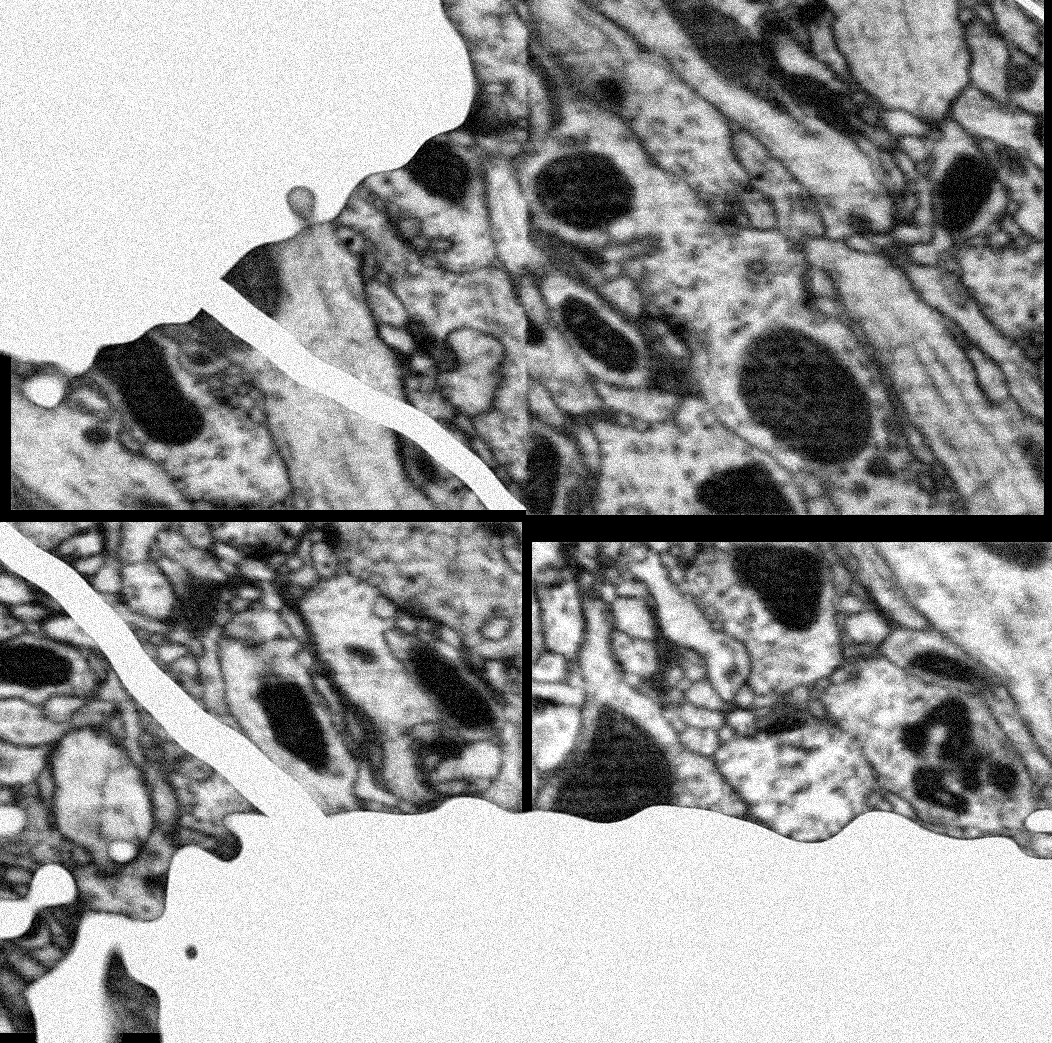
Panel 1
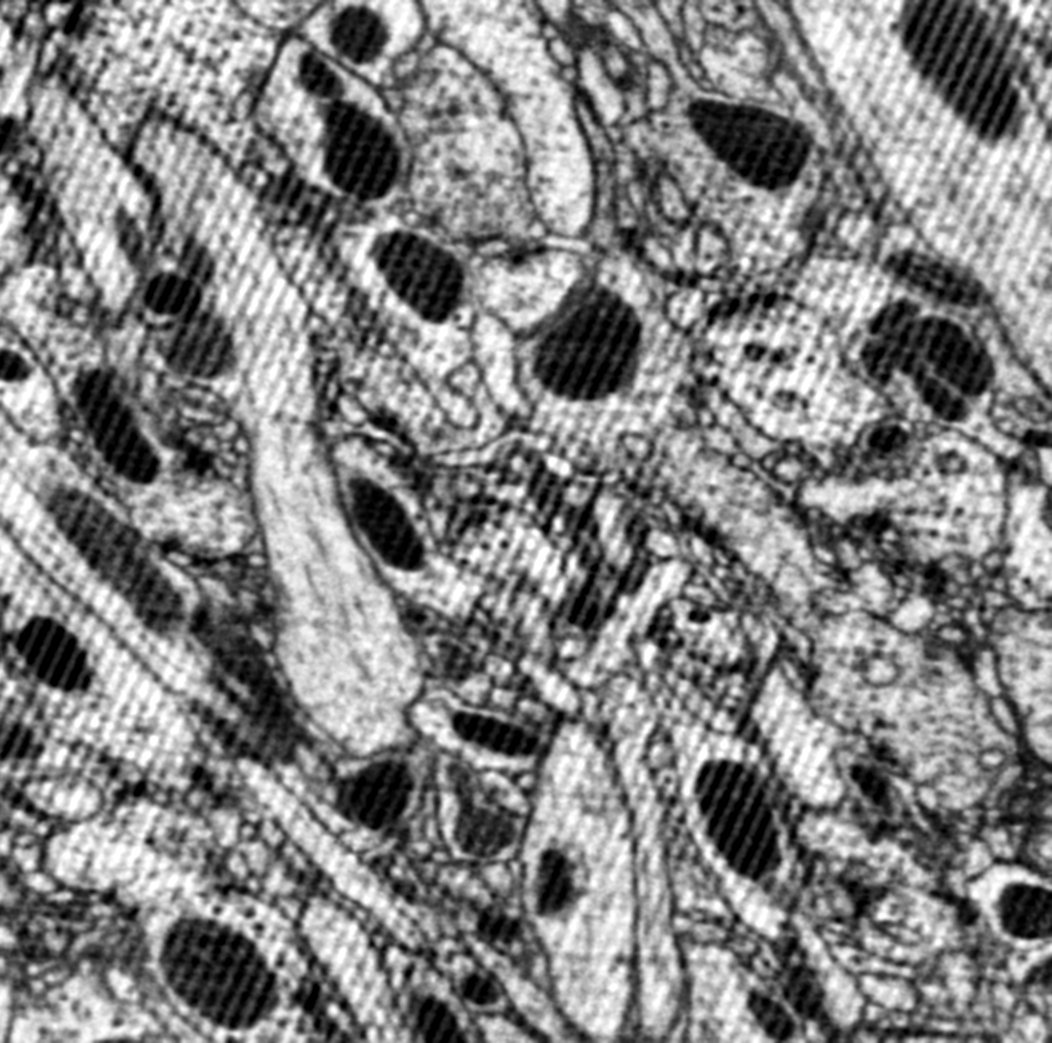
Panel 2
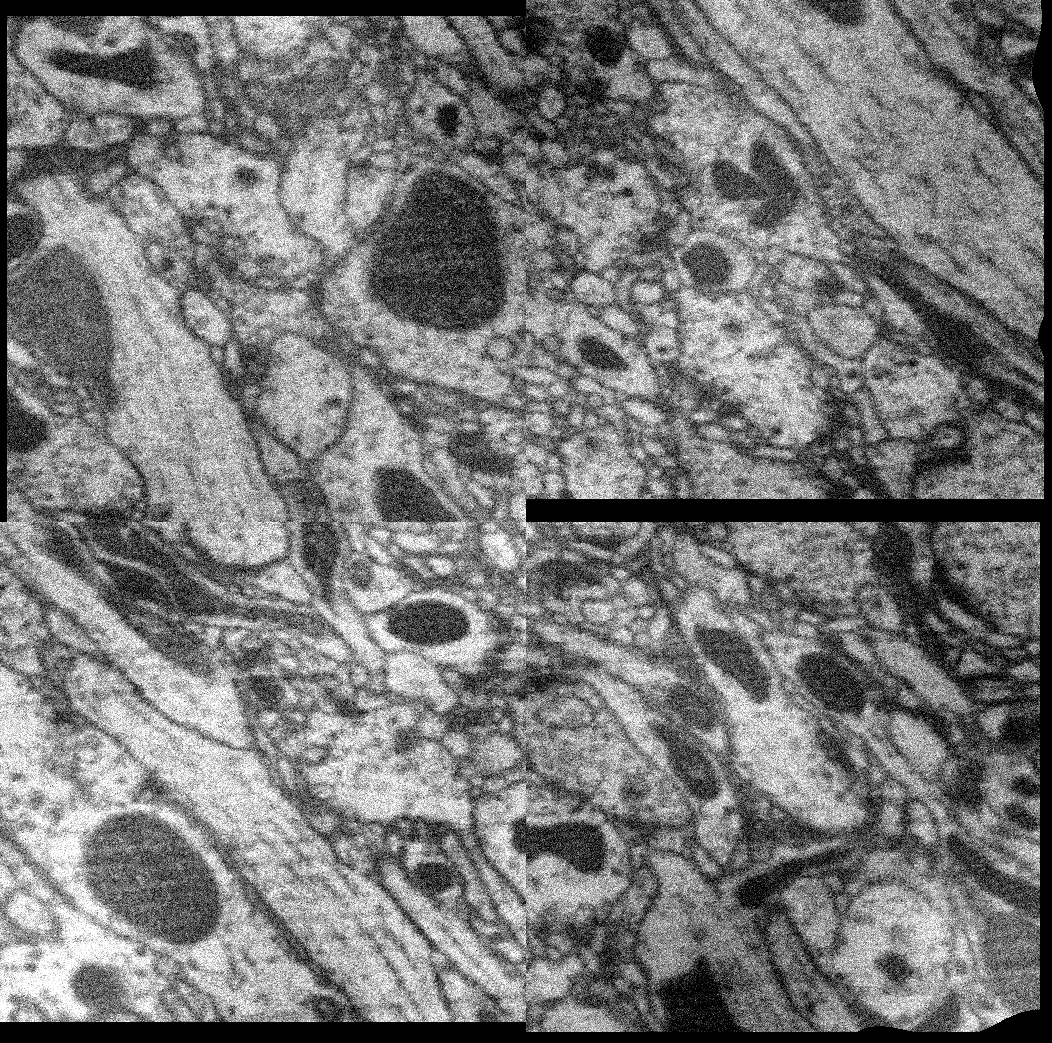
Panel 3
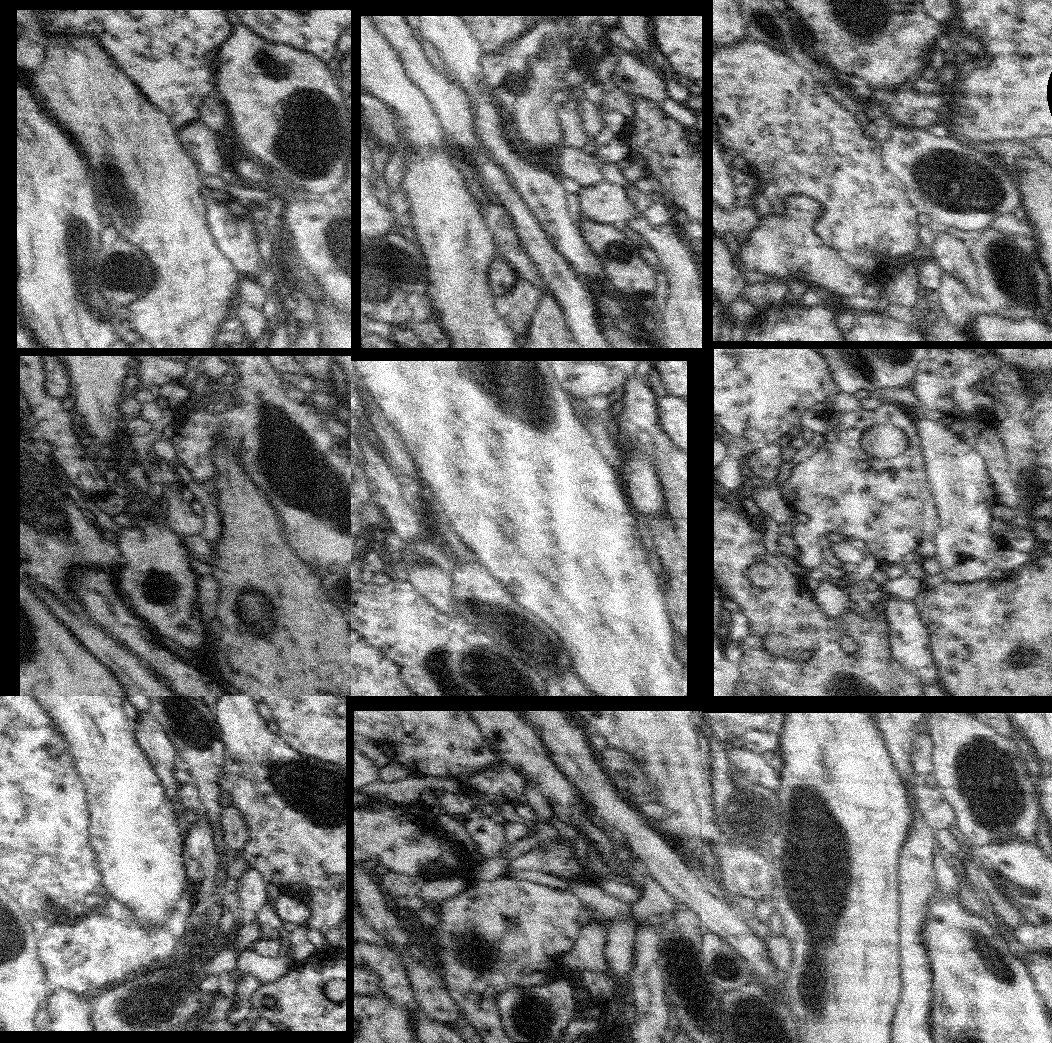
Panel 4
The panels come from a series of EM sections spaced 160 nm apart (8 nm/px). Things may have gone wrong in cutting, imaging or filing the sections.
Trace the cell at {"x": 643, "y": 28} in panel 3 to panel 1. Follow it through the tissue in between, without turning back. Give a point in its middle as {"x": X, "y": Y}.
{"x": 869, "y": 628}

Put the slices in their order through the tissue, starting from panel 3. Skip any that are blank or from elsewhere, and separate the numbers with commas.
3, 1, 2, 4

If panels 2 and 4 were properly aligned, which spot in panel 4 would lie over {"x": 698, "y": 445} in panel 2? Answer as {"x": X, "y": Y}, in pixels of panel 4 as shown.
{"x": 627, "y": 78}

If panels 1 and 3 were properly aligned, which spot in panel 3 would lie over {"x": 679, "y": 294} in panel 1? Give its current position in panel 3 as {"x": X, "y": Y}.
{"x": 17, "y": 796}

